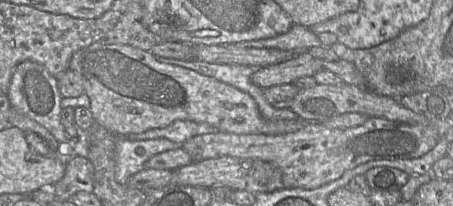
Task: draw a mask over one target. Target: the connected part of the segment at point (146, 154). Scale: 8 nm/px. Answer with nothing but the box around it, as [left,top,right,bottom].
[115,138,181,185]

